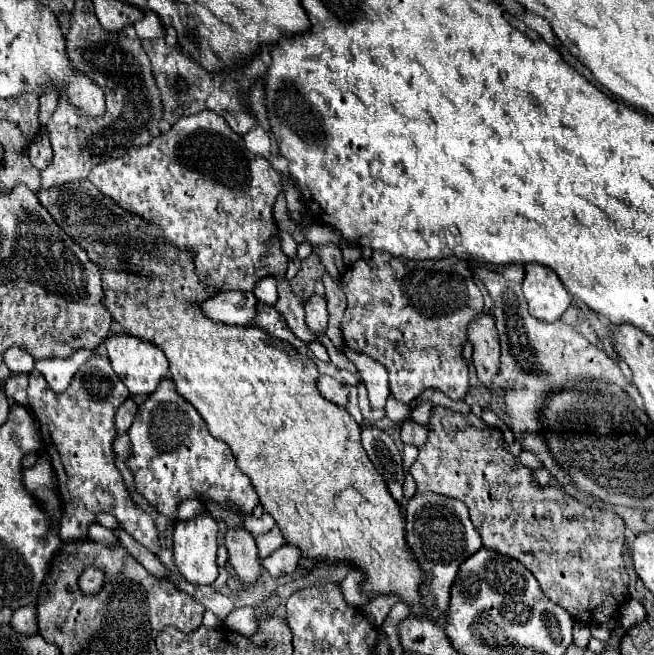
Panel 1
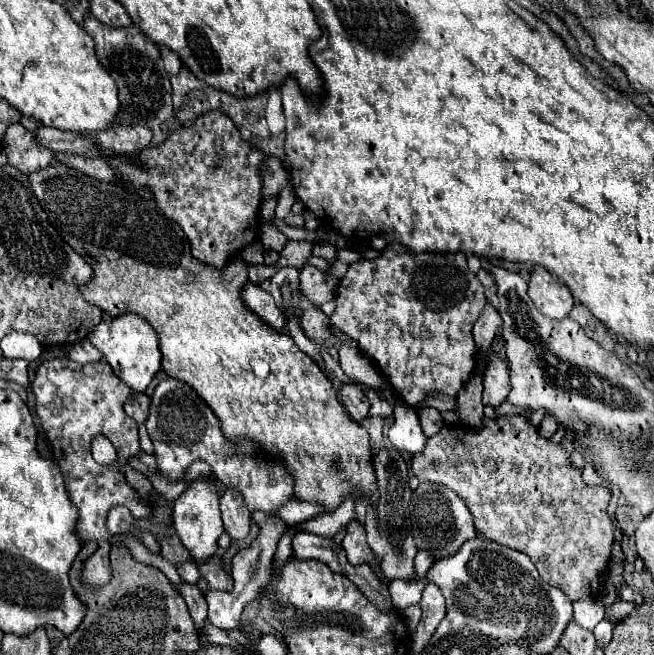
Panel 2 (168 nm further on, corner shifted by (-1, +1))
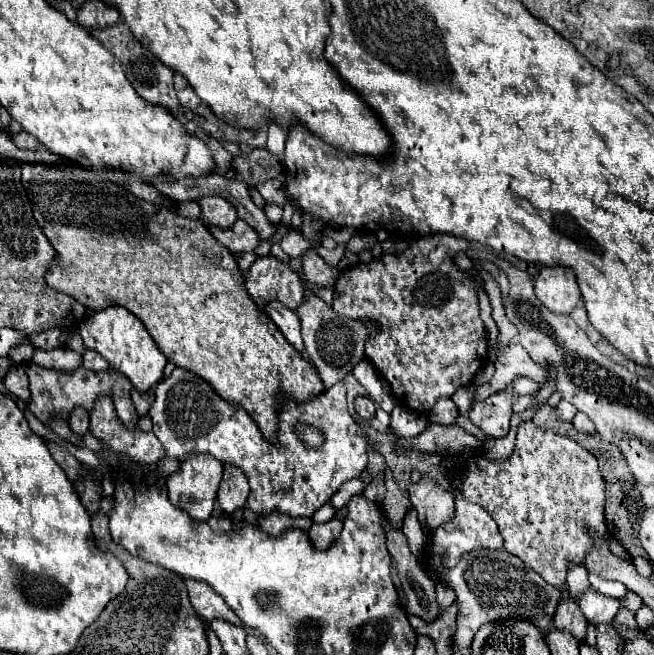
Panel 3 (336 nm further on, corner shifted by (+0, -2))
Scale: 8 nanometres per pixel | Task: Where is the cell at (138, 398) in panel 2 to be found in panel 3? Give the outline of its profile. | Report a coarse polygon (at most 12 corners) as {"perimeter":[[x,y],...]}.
{"perimeter":[[132,390],[132,402],[140,416],[146,416],[152,406],[152,390]]}

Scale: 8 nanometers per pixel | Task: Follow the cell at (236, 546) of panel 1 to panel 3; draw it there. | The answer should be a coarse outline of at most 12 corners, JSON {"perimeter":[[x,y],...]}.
{"perimeter":[[224,466],[216,510],[232,516],[246,506],[248,480]]}

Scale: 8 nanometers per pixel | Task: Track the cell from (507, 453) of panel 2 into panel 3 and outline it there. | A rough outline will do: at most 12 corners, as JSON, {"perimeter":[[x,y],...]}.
{"perimeter":[[520,422],[510,458],[450,466],[552,586],[606,530],[574,440]]}

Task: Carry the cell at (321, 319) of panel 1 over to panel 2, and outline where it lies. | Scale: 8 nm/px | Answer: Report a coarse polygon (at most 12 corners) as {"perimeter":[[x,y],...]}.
{"perimeter":[[305,265],[301,291],[317,307],[335,299],[327,271]]}

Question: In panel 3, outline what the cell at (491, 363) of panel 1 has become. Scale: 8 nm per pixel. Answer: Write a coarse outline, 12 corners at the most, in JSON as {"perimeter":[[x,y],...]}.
{"perimeter":[[512,386],[476,402],[470,420],[502,438],[512,418]]}

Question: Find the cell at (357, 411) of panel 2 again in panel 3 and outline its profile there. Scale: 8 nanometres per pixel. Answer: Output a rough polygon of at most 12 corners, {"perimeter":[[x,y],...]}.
{"perimeter":[[366,396],[354,400],[358,416],[374,418],[376,406]]}

